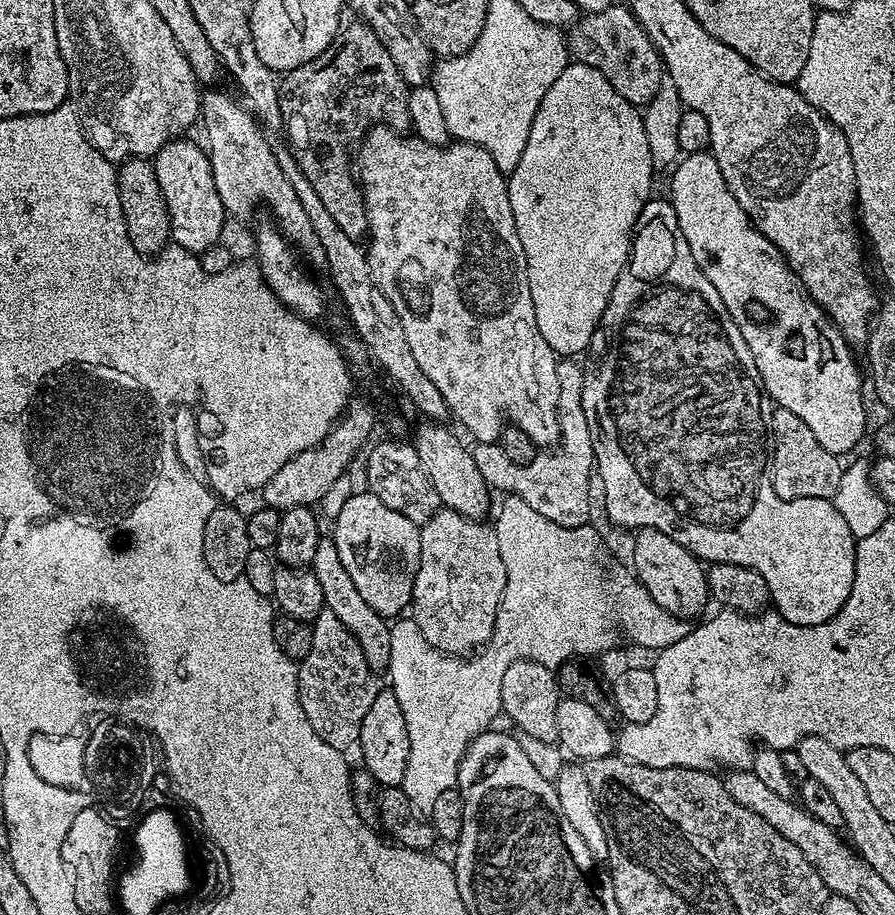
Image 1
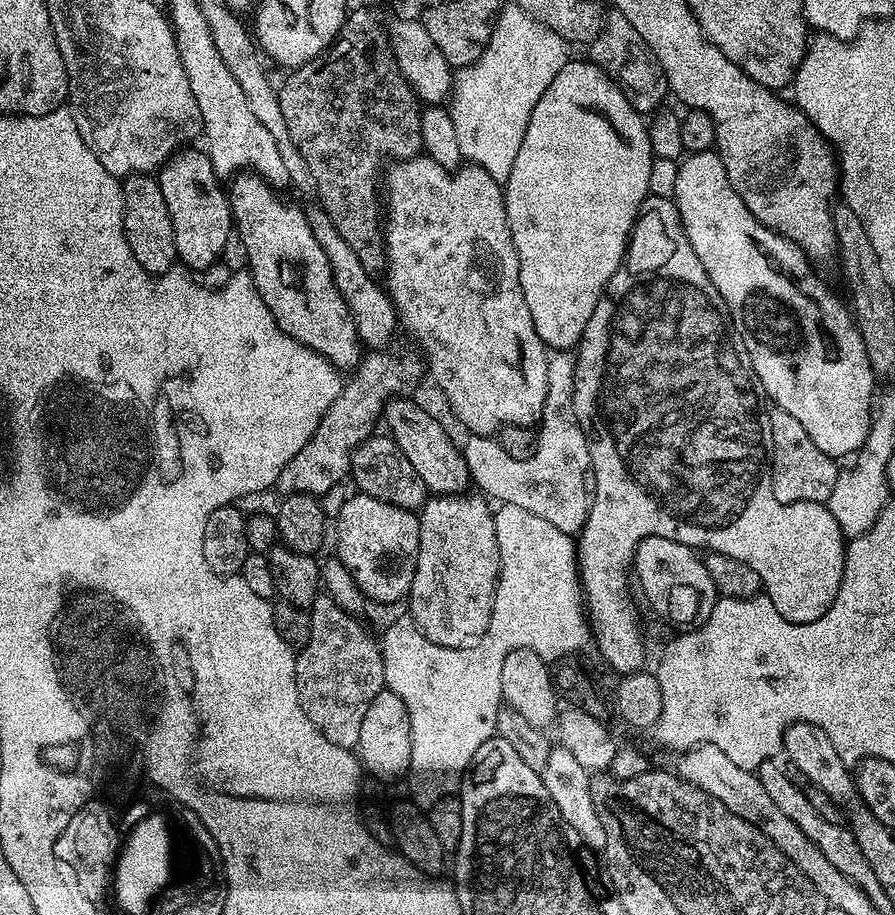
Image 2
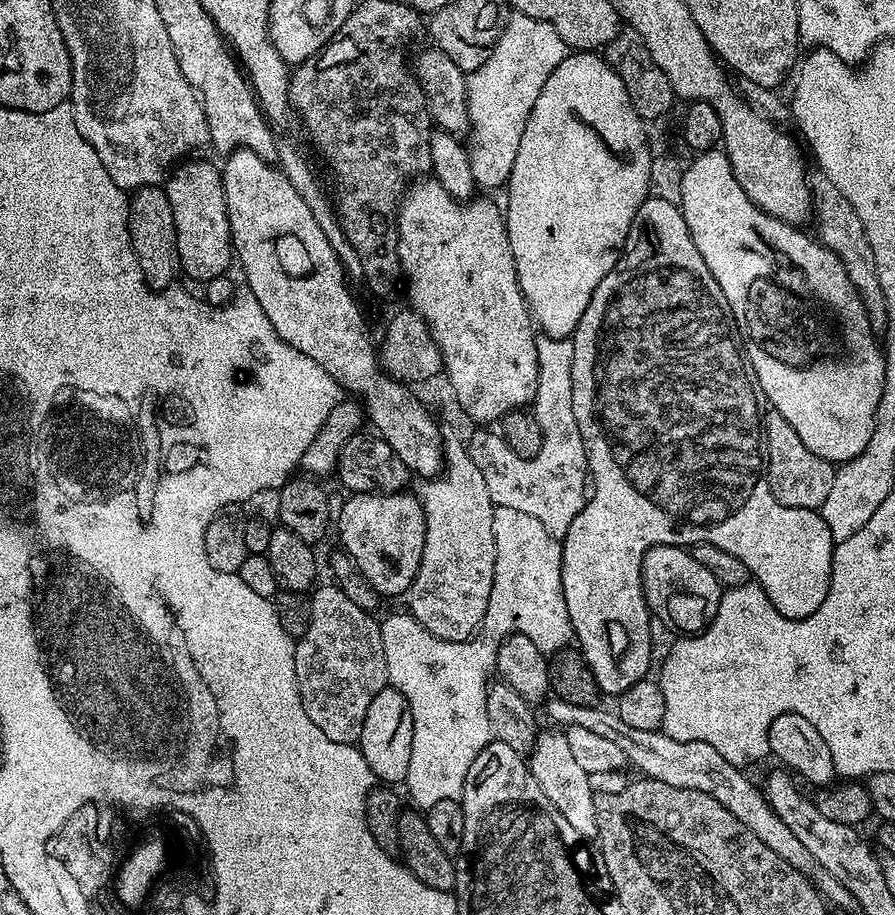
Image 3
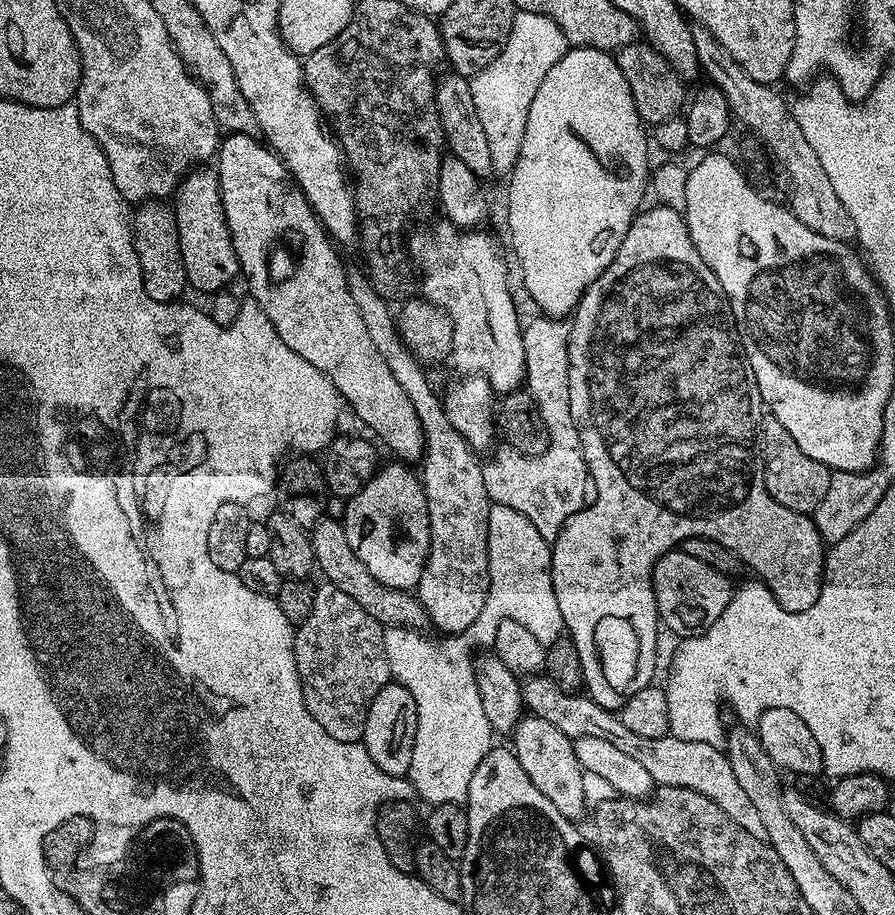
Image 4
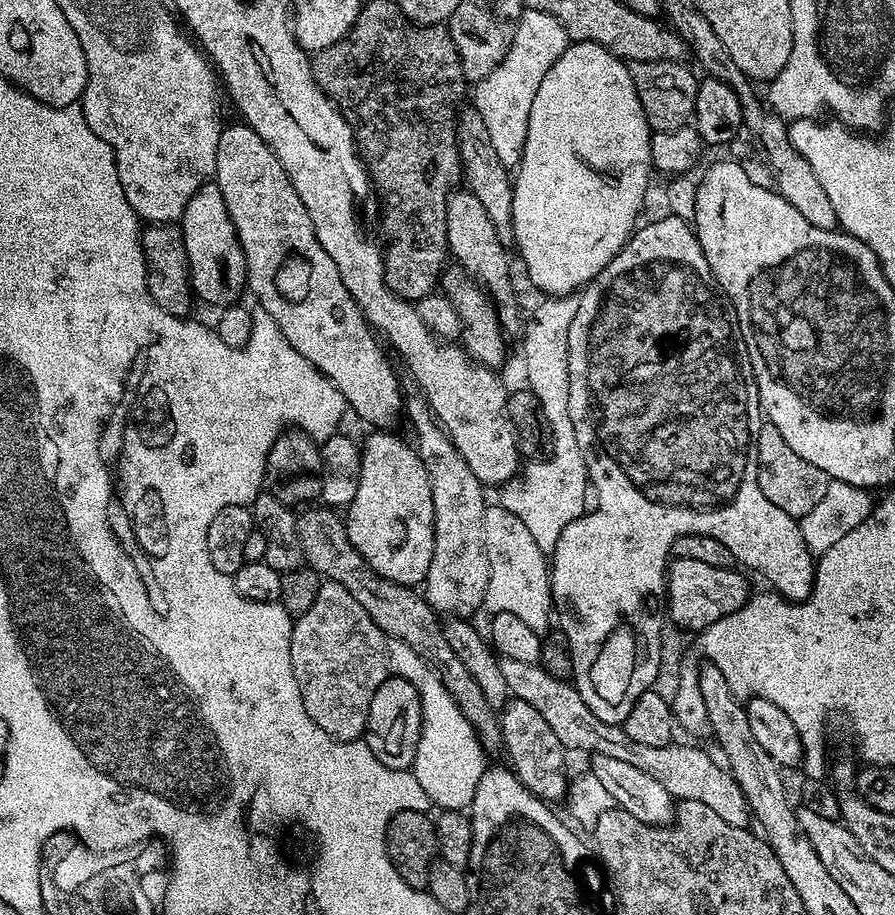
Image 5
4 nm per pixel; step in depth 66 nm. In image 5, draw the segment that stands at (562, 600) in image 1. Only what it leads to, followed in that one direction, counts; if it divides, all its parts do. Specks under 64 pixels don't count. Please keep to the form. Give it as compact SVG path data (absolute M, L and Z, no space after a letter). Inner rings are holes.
M492 502L484 509L484 541L488 559L488 589L484 608L489 613L505 612L518 614L530 626L530 630L544 634L549 631L548 619L553 619L552 585L550 564L545 549L534 542L526 522L518 514L510 514L498 502ZM388 640L388 671L391 675L406 678L406 682L410 682L420 695L422 730L410 769L418 778L418 786L426 790L429 801L435 807L437 804L437 809L449 812L471 809L474 790L478 790L478 782L486 767L486 753L480 745L480 739L476 737L476 727L431 666L418 654L414 654L406 642Z

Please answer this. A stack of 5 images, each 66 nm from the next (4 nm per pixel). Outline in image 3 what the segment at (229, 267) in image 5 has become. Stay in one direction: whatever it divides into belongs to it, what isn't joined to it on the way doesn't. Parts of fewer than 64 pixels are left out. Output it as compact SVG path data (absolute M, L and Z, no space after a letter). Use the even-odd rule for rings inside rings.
M196 158L185 159L179 166L173 167L163 185L163 190L170 198L170 210L174 210L174 230L178 234L178 258L181 273L185 277L188 275L192 280L207 282L223 276L229 271L227 268L234 264L234 249L230 222L226 214L226 194L224 193L224 183L220 177L221 169L217 165L215 168L208 160L192 159Z

